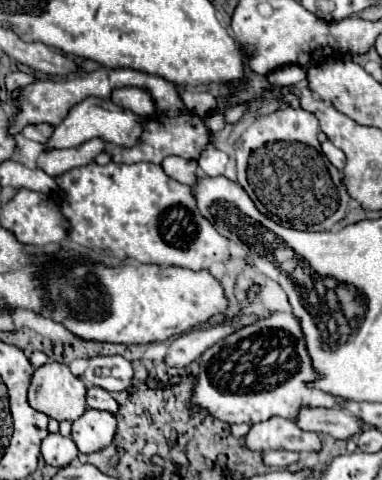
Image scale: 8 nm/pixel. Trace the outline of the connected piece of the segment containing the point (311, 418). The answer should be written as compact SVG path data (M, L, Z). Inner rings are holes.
M302 407L296 423L304 431L324 431L336 439L350 439L362 429L362 421L342 411L342 407Z

